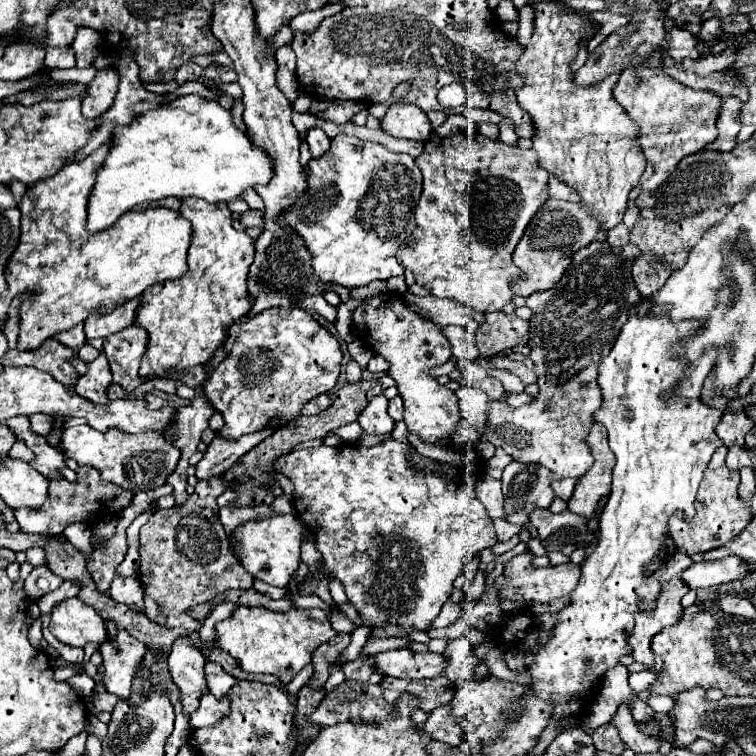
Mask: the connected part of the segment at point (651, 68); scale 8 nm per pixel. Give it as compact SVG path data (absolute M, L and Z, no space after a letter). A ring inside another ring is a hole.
M662 45L654 49L640 65L626 67L614 87L616 101L640 125L638 143L646 159L654 163L654 175L642 183L644 191L654 191L654 187L660 187L686 155L698 153L718 137L716 121L722 109L722 97L712 91L696 91L674 81L662 65L666 51L668 45Z

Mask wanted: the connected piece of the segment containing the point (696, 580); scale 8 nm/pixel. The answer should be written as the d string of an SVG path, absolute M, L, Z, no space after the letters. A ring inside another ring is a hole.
M726 557L720 561L692 563L692 567L682 571L680 577L690 589L704 589L742 579L748 575L748 571L750 567L742 567L738 557Z

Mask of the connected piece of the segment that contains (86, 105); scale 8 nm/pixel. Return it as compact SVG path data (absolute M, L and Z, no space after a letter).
M106 67L96 73L96 77L88 85L88 93L82 101L84 119L94 119L110 109L110 105L114 103L116 91L118 91L118 83L120 83L120 77L114 67Z

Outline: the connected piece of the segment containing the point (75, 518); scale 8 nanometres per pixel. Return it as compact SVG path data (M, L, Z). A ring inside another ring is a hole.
M78 467L76 469L76 483L68 483L64 479L50 479L50 493L46 503L42 503L40 509L16 509L14 517L20 525L22 533L50 533L58 535L62 533L68 523L88 523L94 517L104 517L104 515L118 515L122 509L126 509L132 503L134 493L122 487L116 487L110 481L104 481L94 467Z

